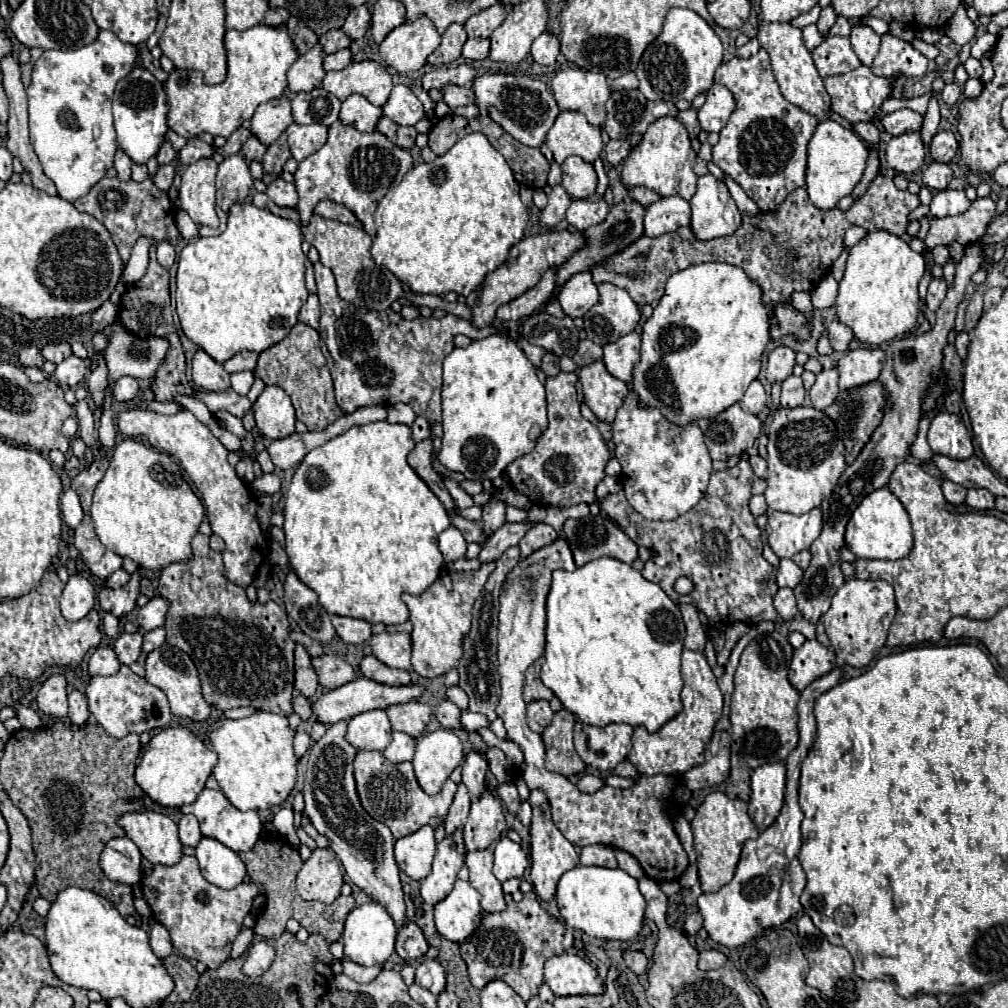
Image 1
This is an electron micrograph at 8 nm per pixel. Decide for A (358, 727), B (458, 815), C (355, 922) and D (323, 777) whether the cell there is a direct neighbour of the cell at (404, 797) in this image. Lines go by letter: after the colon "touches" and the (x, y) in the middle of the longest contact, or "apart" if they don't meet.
A: touches (370, 750)
B: touches (452, 803)
C: apart
D: touches (362, 803)

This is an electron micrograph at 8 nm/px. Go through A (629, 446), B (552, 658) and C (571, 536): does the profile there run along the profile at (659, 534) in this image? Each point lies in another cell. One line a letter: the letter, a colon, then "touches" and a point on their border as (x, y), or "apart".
A: touches (665, 520)
B: touches (659, 586)
C: touches (628, 536)

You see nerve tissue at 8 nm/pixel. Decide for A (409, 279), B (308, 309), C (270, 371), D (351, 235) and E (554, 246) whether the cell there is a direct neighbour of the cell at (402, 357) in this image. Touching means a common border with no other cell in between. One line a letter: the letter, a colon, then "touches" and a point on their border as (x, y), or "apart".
A: apart
B: touches (319, 310)
C: touches (329, 373)
D: touches (346, 300)
E: touches (479, 327)

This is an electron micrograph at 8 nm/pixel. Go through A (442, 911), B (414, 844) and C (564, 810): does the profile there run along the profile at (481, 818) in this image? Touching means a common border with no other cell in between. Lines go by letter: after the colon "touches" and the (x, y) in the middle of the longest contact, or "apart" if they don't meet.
A: apart
B: apart
C: apart

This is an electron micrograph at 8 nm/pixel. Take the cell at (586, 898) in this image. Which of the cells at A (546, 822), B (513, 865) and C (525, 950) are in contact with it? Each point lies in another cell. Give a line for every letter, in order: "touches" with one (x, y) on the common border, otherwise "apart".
A: touches (561, 876)
B: apart
C: touches (567, 926)

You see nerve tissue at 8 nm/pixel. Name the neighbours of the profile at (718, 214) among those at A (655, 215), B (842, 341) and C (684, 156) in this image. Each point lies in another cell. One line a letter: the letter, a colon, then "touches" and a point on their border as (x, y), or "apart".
A: touches (690, 213)
B: apart
C: touches (695, 189)

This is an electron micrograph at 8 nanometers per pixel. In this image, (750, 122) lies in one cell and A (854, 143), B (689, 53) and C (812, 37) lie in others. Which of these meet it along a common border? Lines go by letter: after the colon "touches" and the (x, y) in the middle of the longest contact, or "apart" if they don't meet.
A: touches (807, 154)
B: touches (715, 71)
C: apart

